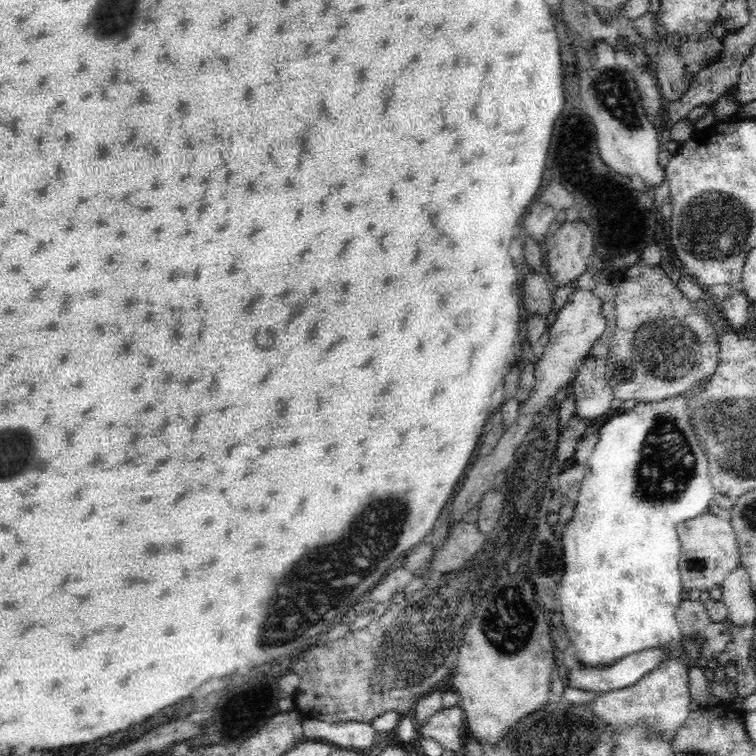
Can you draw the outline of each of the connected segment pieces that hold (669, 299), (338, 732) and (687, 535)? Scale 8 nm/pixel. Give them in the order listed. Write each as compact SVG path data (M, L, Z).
M644 262L626 268L618 278L616 294L616 328L610 340L610 354L606 356L606 378L612 386L614 400L636 402L662 402L702 388L718 370L720 364L720 340L716 326L710 326L700 310L692 306L678 286L664 274L660 266L644 266Z
M304 718L304 736L308 740L322 740L336 748L354 752L370 752L378 744L378 734L370 722L324 722L316 718Z
M704 512L692 520L686 520L678 526L678 536L682 542L682 558L680 558L680 576L684 590L712 590L716 586L722 588L724 580L742 566L740 546L736 540L736 534L732 530L732 524L724 516L714 516L710 512Z

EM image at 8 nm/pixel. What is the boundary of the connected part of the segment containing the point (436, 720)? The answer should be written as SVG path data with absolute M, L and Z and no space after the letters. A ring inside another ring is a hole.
M450 706L444 710L436 710L424 724L420 724L420 738L436 740L444 750L462 752L464 750L464 732L466 732L466 710L458 706Z

